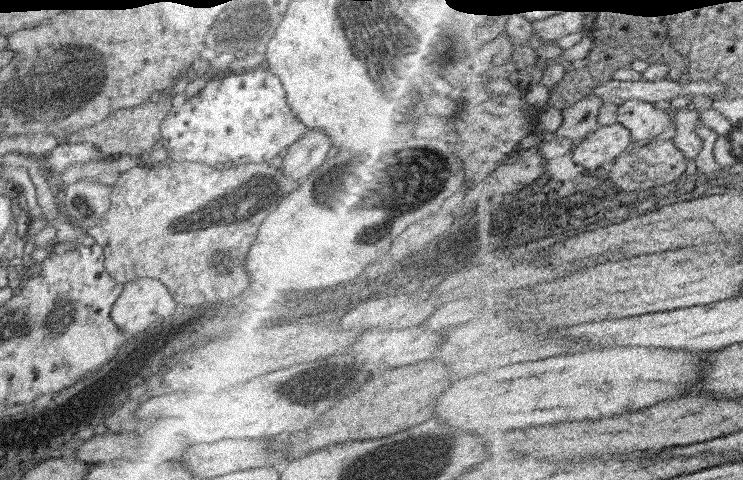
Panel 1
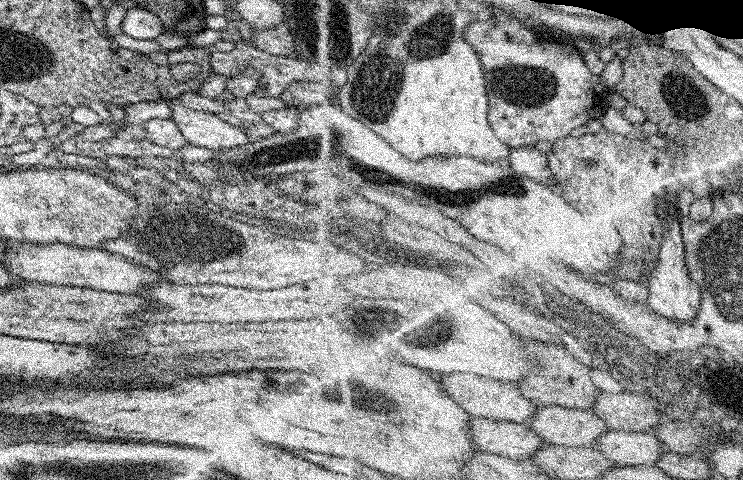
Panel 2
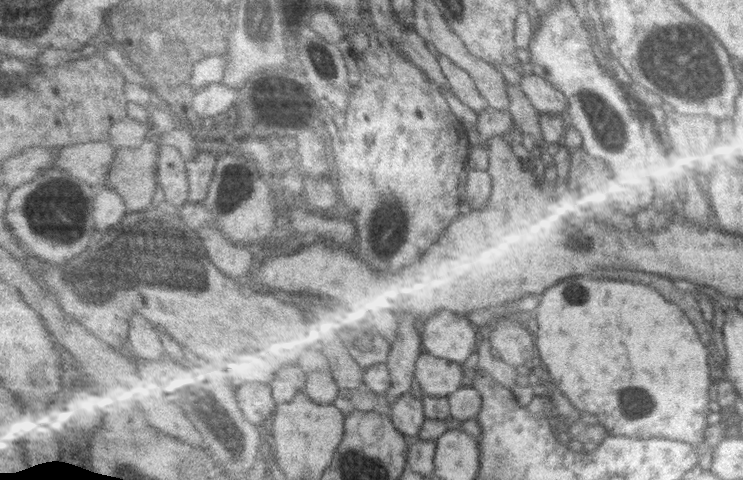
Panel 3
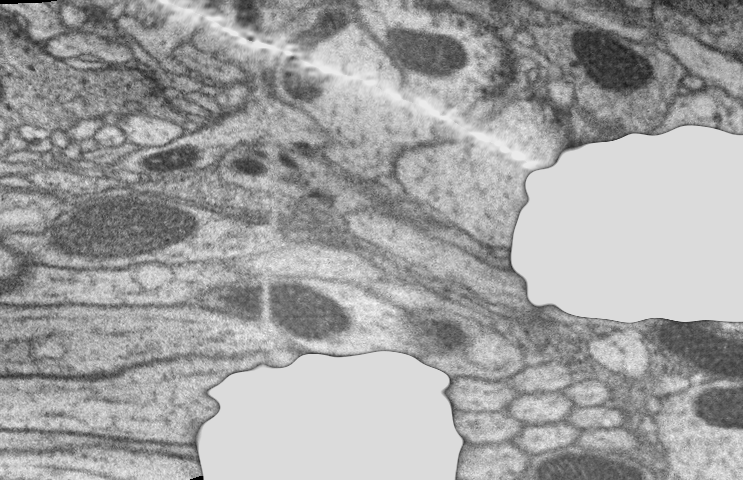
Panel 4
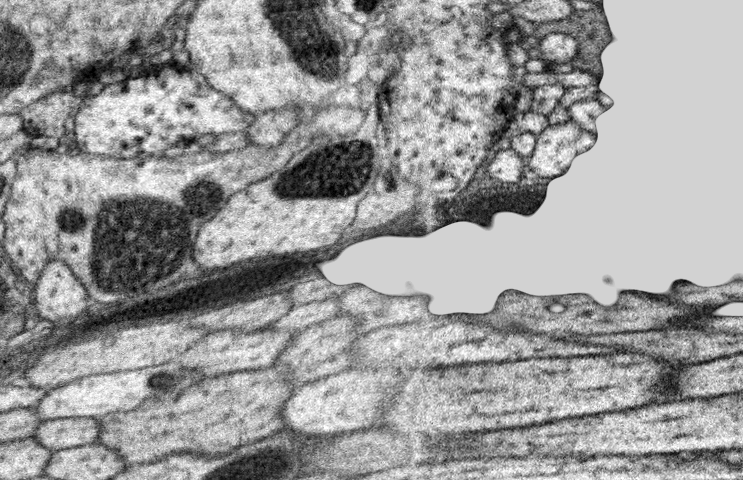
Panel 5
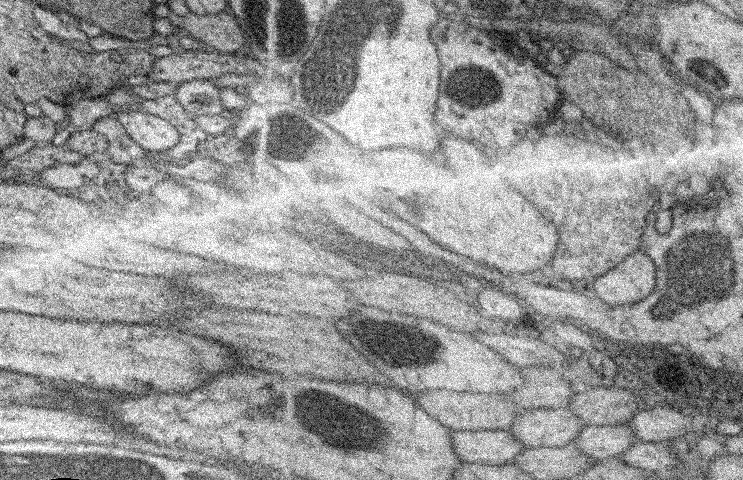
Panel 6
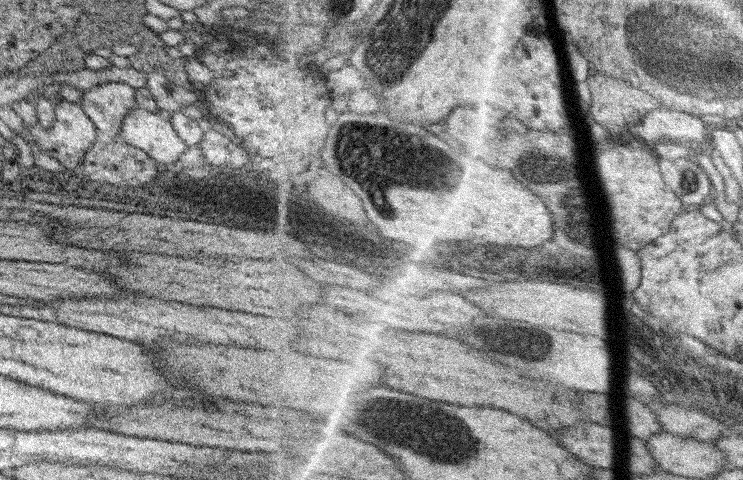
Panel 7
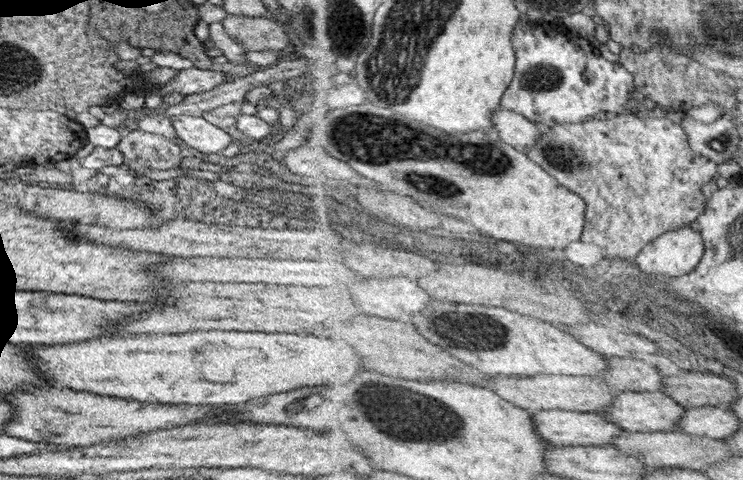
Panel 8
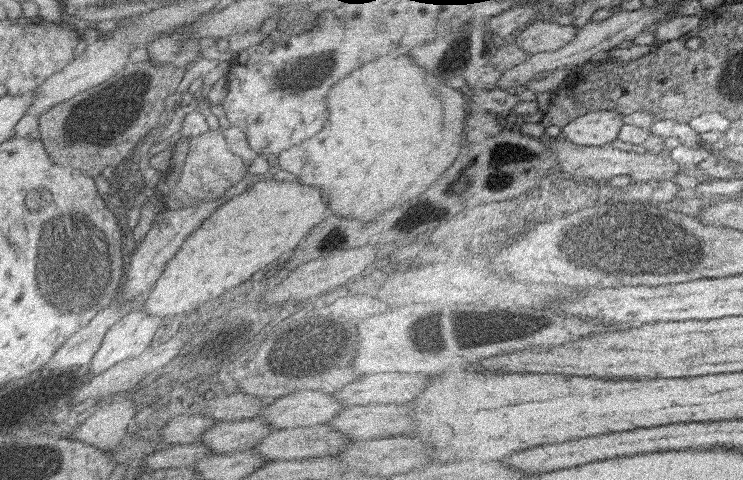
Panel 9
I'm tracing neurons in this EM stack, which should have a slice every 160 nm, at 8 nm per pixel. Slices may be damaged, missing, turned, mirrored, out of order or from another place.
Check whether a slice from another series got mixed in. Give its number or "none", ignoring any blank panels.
3

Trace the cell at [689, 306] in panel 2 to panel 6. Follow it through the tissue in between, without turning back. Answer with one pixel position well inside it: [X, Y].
[632, 281]

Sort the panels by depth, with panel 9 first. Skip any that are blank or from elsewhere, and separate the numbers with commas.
9, 4, 2, 6, 8, 1, 7, 5

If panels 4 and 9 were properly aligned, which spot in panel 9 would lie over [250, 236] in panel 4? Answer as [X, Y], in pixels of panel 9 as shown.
[476, 257]

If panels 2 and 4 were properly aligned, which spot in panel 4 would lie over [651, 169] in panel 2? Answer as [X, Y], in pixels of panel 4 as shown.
[584, 125]

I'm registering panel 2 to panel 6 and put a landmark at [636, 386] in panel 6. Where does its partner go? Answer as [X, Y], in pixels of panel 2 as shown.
[695, 394]

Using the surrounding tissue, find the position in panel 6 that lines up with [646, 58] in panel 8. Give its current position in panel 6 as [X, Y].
[593, 70]

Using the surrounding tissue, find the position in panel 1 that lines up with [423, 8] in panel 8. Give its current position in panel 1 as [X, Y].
[380, 29]

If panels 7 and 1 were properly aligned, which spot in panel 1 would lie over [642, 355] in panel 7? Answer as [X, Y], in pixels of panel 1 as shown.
[109, 388]

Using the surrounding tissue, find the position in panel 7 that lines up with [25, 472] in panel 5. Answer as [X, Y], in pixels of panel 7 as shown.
[644, 474]

